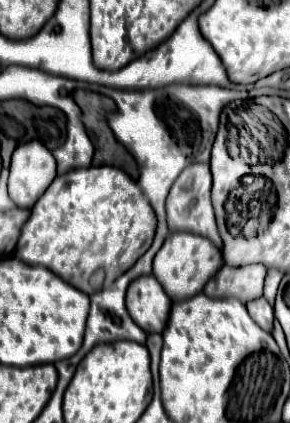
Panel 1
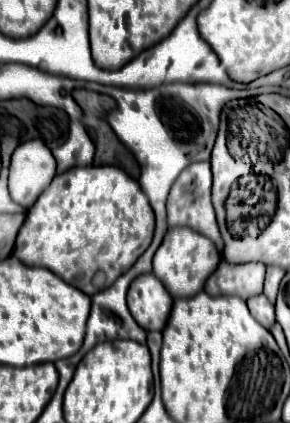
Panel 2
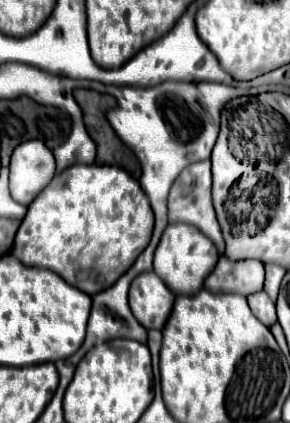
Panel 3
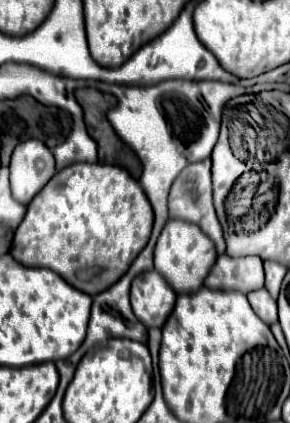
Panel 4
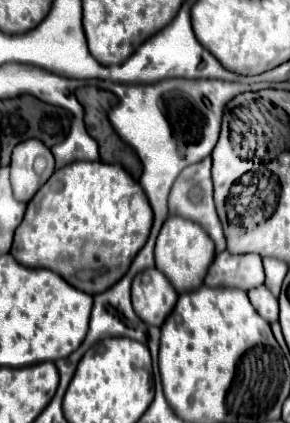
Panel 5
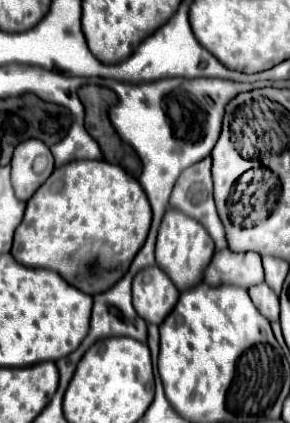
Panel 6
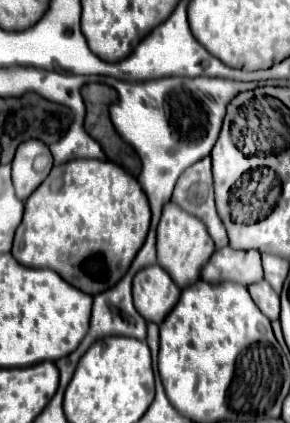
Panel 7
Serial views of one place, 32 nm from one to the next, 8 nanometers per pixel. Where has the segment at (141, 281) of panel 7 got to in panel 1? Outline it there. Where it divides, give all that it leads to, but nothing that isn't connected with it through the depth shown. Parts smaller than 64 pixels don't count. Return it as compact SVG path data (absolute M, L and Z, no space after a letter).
M154 276L136 278L126 292L126 308L132 320L146 332L162 332L168 322L170 298Z

